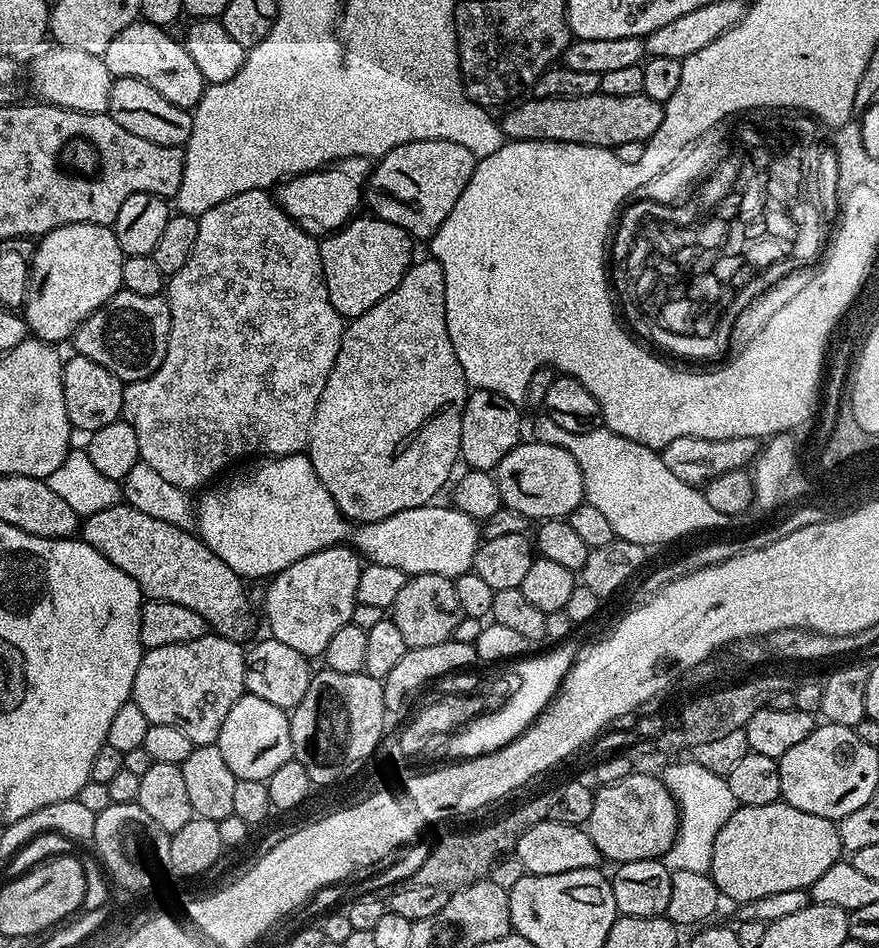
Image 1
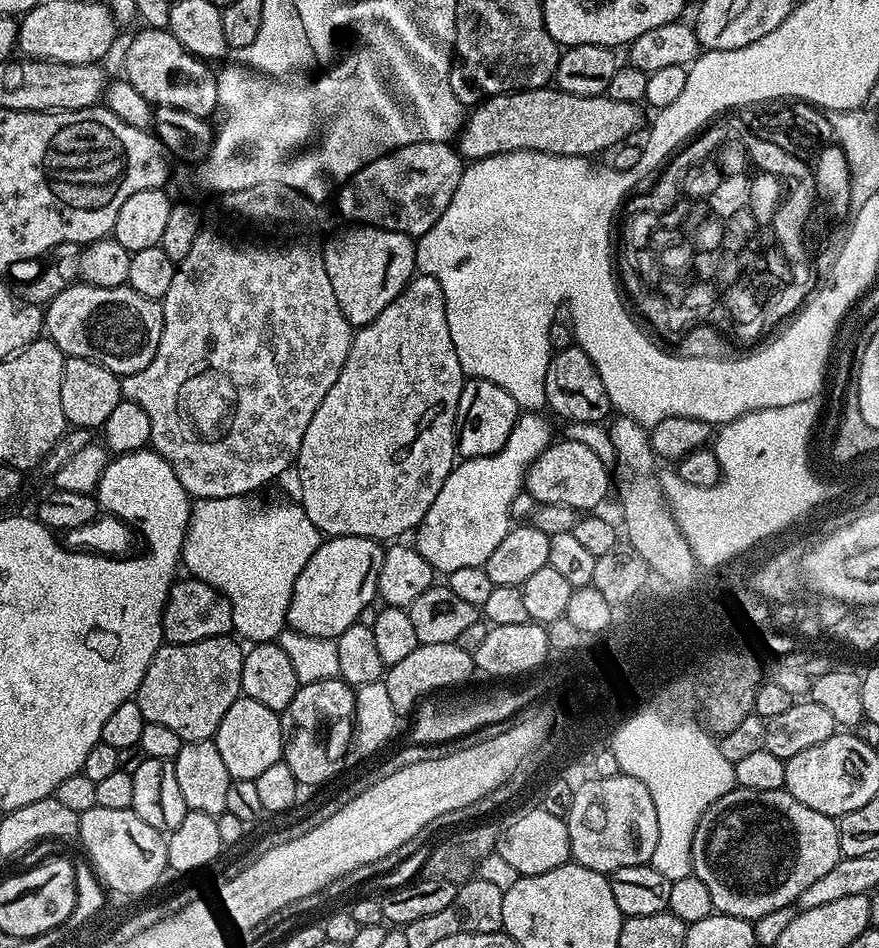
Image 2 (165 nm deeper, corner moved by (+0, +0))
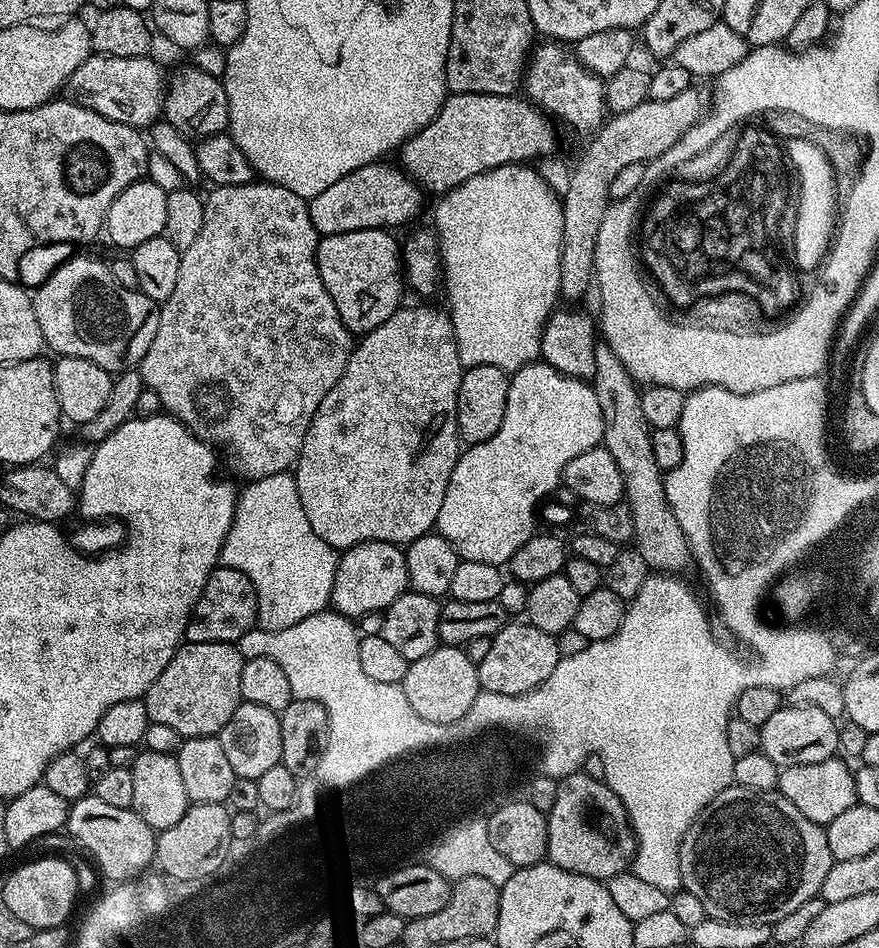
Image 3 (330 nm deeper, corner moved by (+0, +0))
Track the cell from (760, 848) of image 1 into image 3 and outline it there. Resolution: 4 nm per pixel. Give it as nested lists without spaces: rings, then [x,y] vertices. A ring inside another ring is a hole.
[[[729,786],[726,790],[722,790],[722,794],[714,797],[698,813],[696,821],[692,823],[690,830],[686,830],[684,841],[680,843],[680,882],[683,891],[696,895],[702,902],[702,906],[706,906],[706,914],[708,917],[713,920],[721,920],[722,922],[776,924],[778,918],[786,918],[786,914],[798,910],[798,906],[802,906],[802,902],[810,902],[819,897],[822,881],[826,879],[826,874],[830,874],[830,866],[832,863],[834,861],[830,854],[830,842],[826,842],[824,828],[819,824],[810,822],[810,818],[806,818],[806,814],[799,812],[794,807],[794,802],[790,802],[785,796],[781,796],[779,791],[755,792],[754,790]]]

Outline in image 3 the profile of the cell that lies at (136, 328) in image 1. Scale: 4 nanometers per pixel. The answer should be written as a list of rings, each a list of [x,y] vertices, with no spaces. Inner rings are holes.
[[[76,256],[73,260],[58,265],[41,282],[40,289],[31,293],[31,298],[34,318],[38,318],[44,343],[49,349],[56,351],[57,357],[86,358],[113,374],[135,369],[139,365],[146,350],[150,350],[150,342],[154,342],[154,334],[160,321],[158,304],[155,301],[135,288],[119,284],[111,267],[92,256]]]

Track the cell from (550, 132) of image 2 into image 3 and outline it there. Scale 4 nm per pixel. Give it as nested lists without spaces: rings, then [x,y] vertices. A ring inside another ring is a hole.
[[[457,92],[449,95],[445,99],[444,105],[436,112],[436,117],[431,120],[426,127],[422,130],[418,130],[406,143],[400,145],[398,149],[398,161],[399,167],[403,169],[405,173],[411,179],[415,180],[420,185],[421,189],[425,193],[436,192],[435,194],[443,194],[448,192],[452,188],[456,188],[462,182],[466,182],[470,178],[474,178],[474,174],[482,174],[486,170],[491,168],[497,168],[503,164],[518,164],[521,162],[532,162],[535,156],[548,156],[556,148],[556,128],[557,125],[553,123],[551,119],[545,113],[541,112],[535,104],[529,102],[527,99],[521,98],[519,95],[513,94],[510,96],[491,96],[490,94],[462,94]]]

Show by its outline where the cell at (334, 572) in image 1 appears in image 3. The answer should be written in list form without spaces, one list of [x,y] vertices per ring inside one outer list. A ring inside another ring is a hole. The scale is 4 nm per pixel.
[[[366,542],[355,544],[347,549],[336,561],[334,586],[332,587],[331,607],[349,618],[359,618],[371,612],[383,613],[403,592],[409,591],[408,571],[406,570],[405,549],[390,542]]]

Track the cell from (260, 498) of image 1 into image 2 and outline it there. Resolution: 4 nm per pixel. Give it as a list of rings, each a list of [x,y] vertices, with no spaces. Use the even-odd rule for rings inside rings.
[[[528,410],[517,419],[506,446],[498,454],[473,460],[461,459],[453,467],[438,498],[426,510],[420,525],[414,530],[414,546],[437,573],[447,574],[466,566],[484,567],[486,558],[494,554],[498,542],[506,538],[513,523],[511,504],[524,488],[528,467],[553,443],[552,424],[536,410]]]

